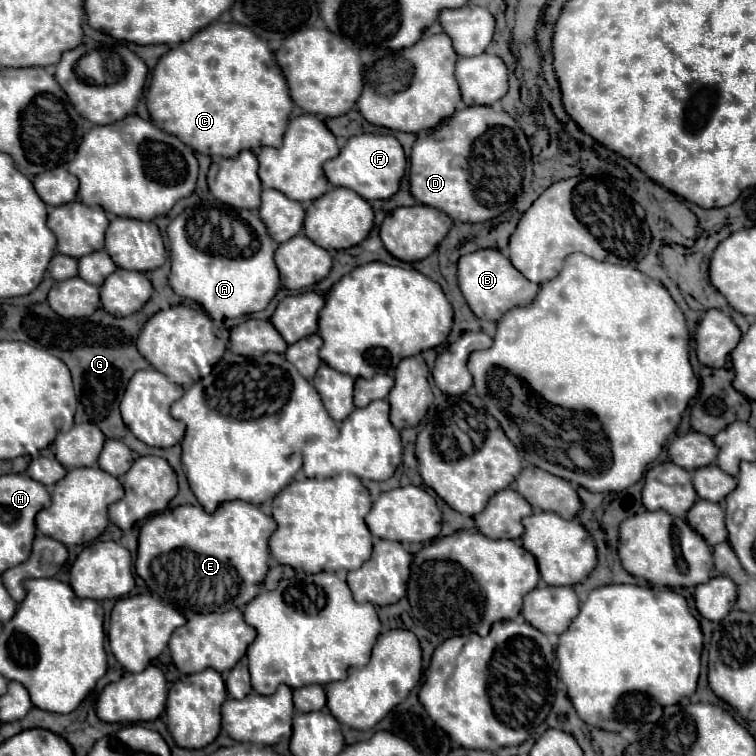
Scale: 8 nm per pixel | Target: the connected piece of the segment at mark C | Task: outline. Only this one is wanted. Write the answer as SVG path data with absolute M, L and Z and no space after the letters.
M219 21L207 25L205 29L195 33L189 41L171 49L159 59L159 63L153 69L145 99L147 109L151 113L151 121L157 127L179 137L185 145L189 145L197 153L229 159L237 157L241 151L265 145L279 147L289 121L289 113L293 109L285 77L267 41L263 41L245 25Z

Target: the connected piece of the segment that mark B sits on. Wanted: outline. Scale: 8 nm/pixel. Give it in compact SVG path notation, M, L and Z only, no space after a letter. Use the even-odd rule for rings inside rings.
M479 249L475 253L463 255L459 259L457 281L459 281L459 289L461 289L467 305L471 307L471 311L479 319L487 319L487 321L501 319L503 313L513 307L527 307L529 303L533 303L533 299L539 291L539 285L525 279L509 263L509 259L497 249Z

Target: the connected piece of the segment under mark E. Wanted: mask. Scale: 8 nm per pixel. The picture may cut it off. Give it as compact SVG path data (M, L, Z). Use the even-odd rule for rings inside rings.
M245 501L221 503L211 515L195 505L167 509L141 527L135 571L153 593L183 615L229 611L261 593L269 571L267 541L275 529L273 517Z

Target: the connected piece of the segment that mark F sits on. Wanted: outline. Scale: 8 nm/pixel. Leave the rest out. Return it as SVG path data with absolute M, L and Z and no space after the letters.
M373 133L351 137L347 145L341 149L341 153L323 165L323 171L331 185L353 189L367 201L393 197L399 191L399 185L405 177L405 169L407 157L401 143L393 135L373 135Z

